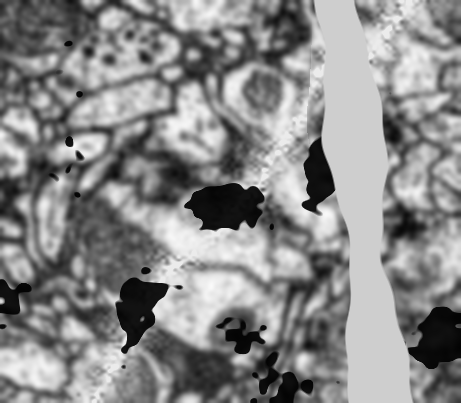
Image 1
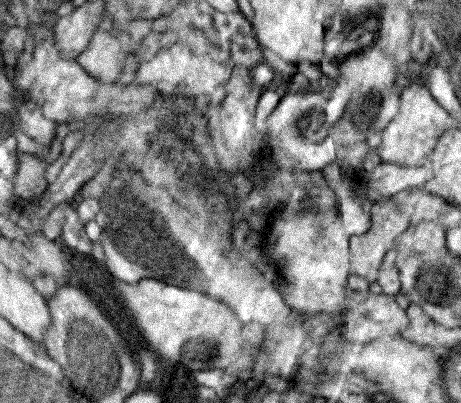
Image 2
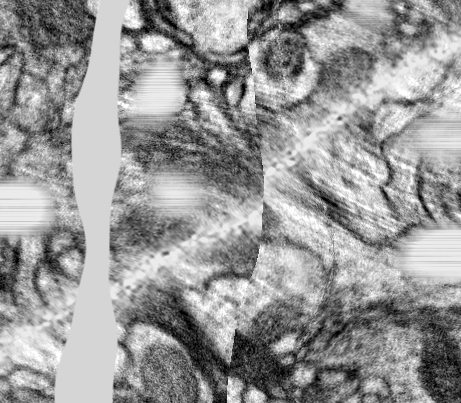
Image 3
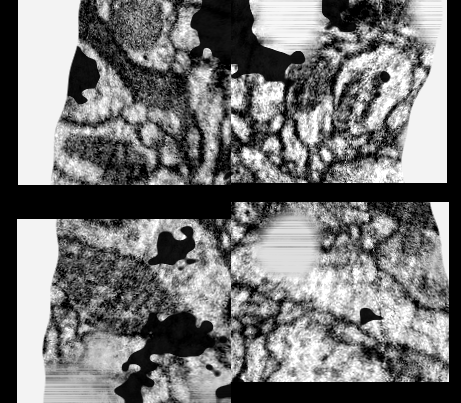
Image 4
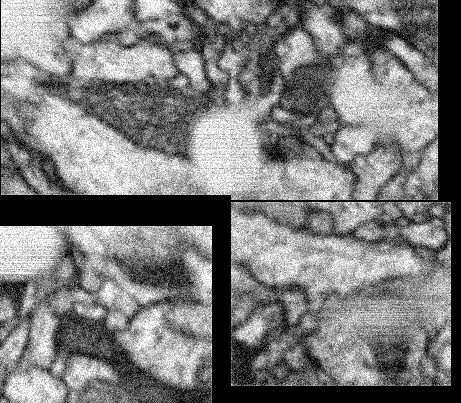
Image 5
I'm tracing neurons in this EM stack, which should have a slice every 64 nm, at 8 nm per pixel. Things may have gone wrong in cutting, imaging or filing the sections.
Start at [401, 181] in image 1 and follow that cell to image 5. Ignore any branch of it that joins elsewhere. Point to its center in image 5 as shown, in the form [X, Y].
[369, 173]

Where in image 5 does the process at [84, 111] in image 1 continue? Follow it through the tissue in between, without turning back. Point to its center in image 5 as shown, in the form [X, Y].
[99, 62]

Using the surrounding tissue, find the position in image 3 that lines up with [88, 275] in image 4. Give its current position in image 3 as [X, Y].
[209, 159]

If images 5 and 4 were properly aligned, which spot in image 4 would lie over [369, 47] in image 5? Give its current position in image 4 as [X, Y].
[260, 125]

